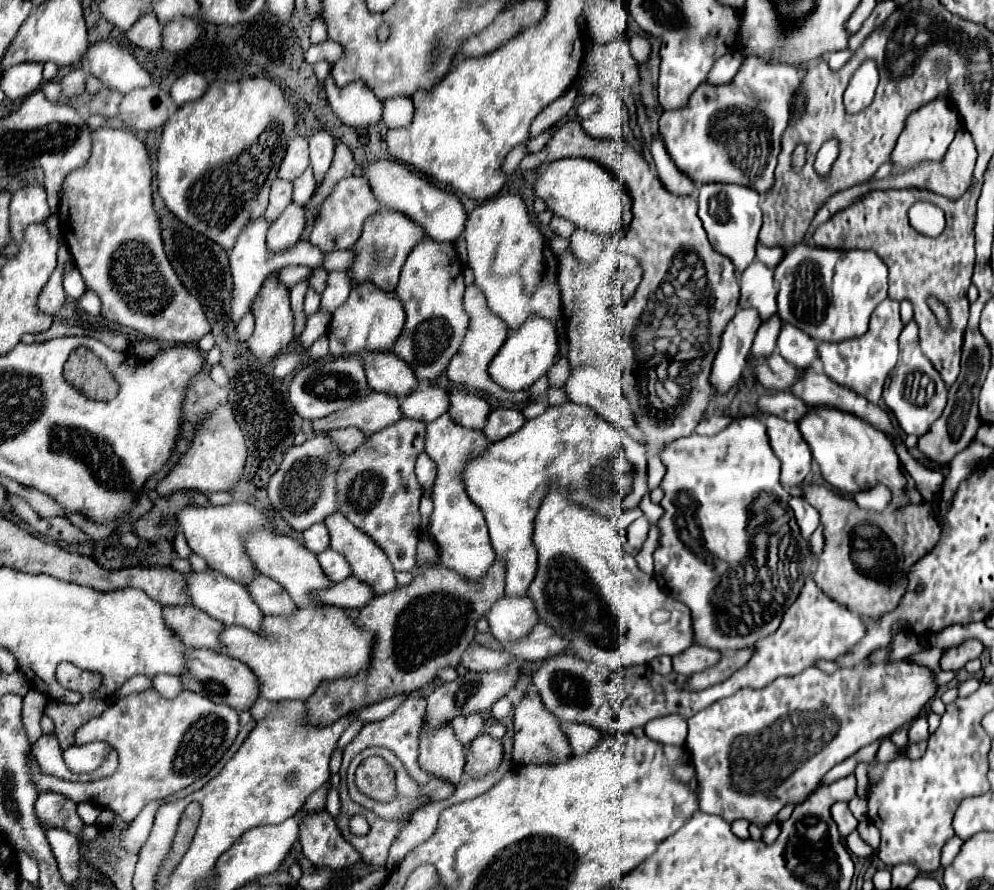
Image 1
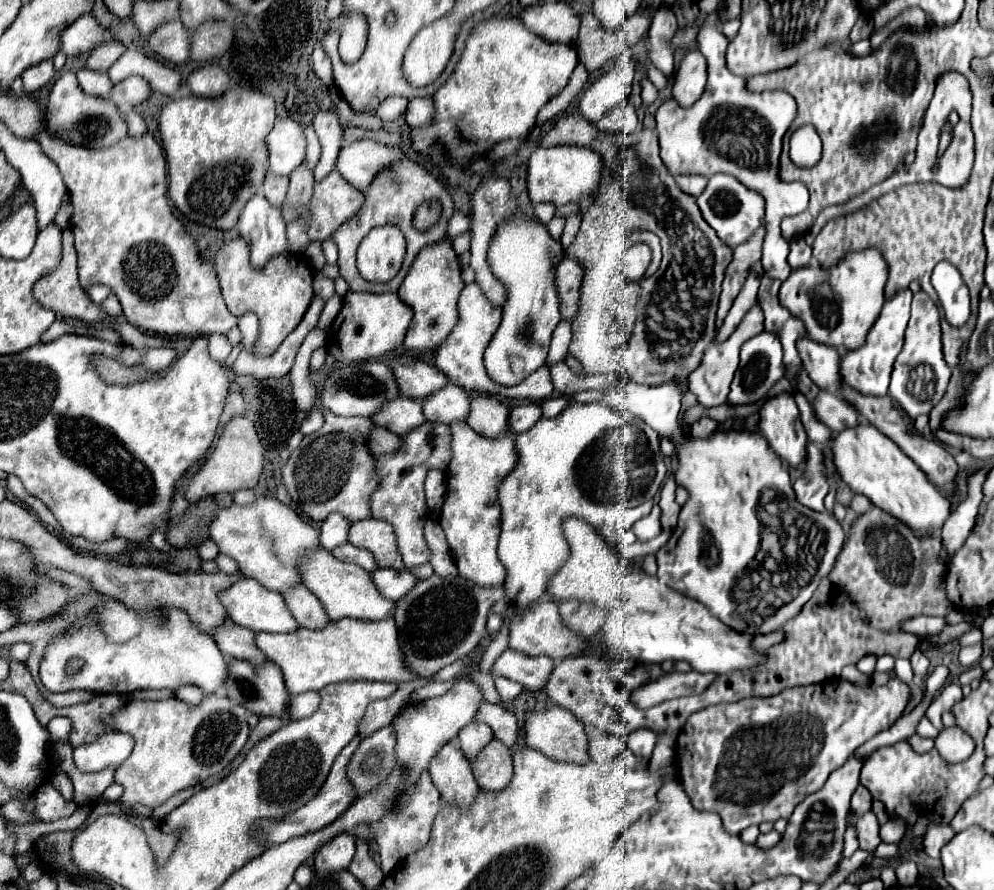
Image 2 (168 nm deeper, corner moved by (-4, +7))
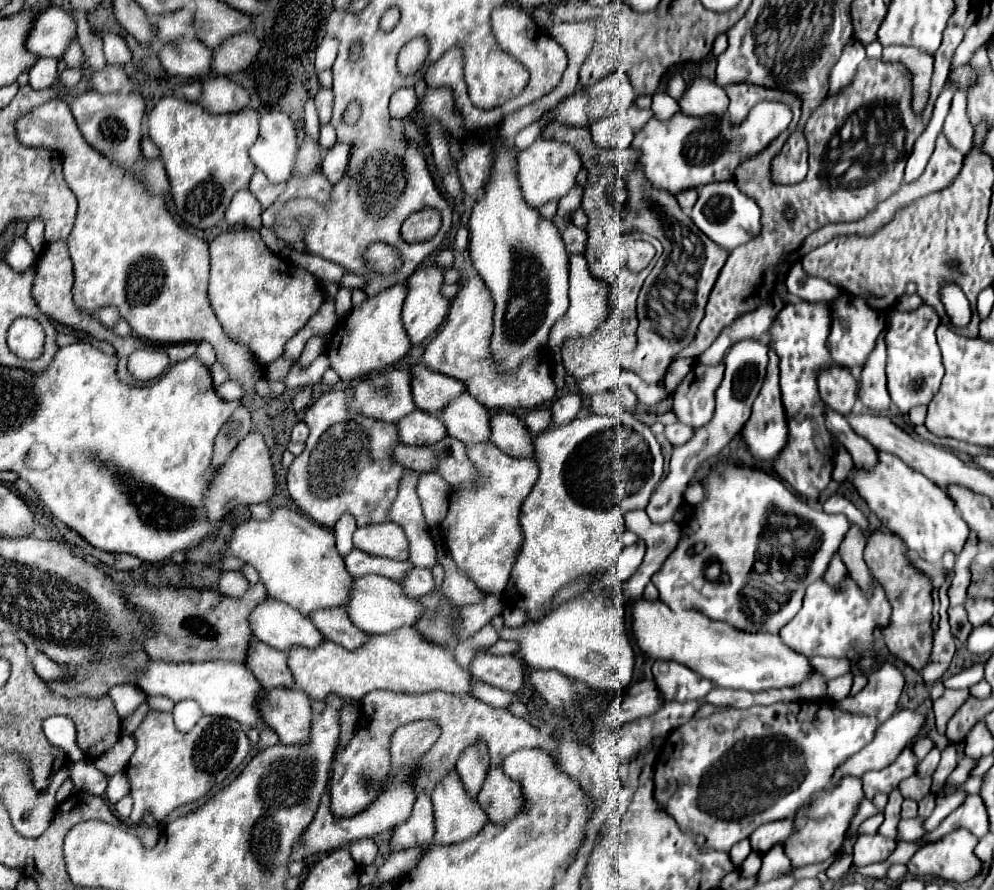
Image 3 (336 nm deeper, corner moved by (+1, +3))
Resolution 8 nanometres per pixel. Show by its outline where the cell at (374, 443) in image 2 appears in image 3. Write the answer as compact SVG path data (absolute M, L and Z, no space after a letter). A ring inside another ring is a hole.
M399 445L393 451L397 463L411 471L427 471L439 463L439 457L429 447L413 447L413 445Z

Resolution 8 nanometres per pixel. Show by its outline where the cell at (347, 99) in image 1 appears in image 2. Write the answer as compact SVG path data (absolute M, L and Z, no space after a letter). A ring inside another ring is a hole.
M388 97L388 99L380 101L380 105L372 109L372 113L374 113L376 117L380 117L382 121L394 121L396 117L400 117L400 115L406 111L406 105L408 105L408 99Z

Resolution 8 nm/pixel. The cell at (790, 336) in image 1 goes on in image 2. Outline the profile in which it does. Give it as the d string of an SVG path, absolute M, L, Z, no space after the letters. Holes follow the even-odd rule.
M806 335L798 339L796 349L798 349L798 355L802 359L802 365L808 373L808 377L818 387L836 391L836 387L840 383L840 355L838 355L838 351L828 345L820 345Z

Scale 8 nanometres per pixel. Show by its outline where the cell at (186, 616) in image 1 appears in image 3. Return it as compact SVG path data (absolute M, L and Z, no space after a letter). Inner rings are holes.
M253 641L253 645L249 647L247 667L249 671L253 671L255 677L259 677L265 689L295 687L293 673L287 665L287 653L281 653L261 641Z

